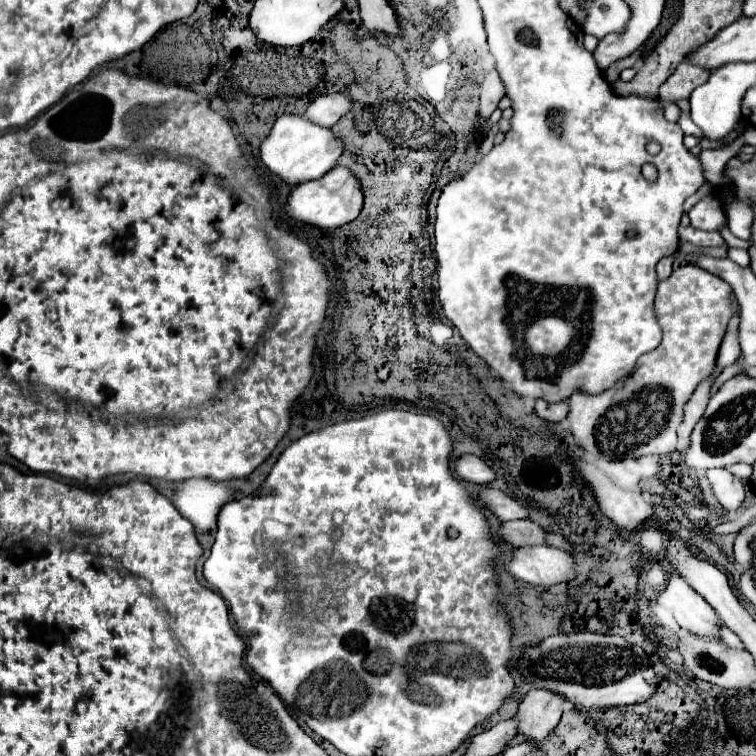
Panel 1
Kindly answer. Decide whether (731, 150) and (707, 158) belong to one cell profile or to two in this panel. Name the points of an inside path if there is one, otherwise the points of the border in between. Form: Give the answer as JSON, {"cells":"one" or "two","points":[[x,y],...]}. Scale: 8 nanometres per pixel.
{"cells":"one","points":[[718,159]]}

